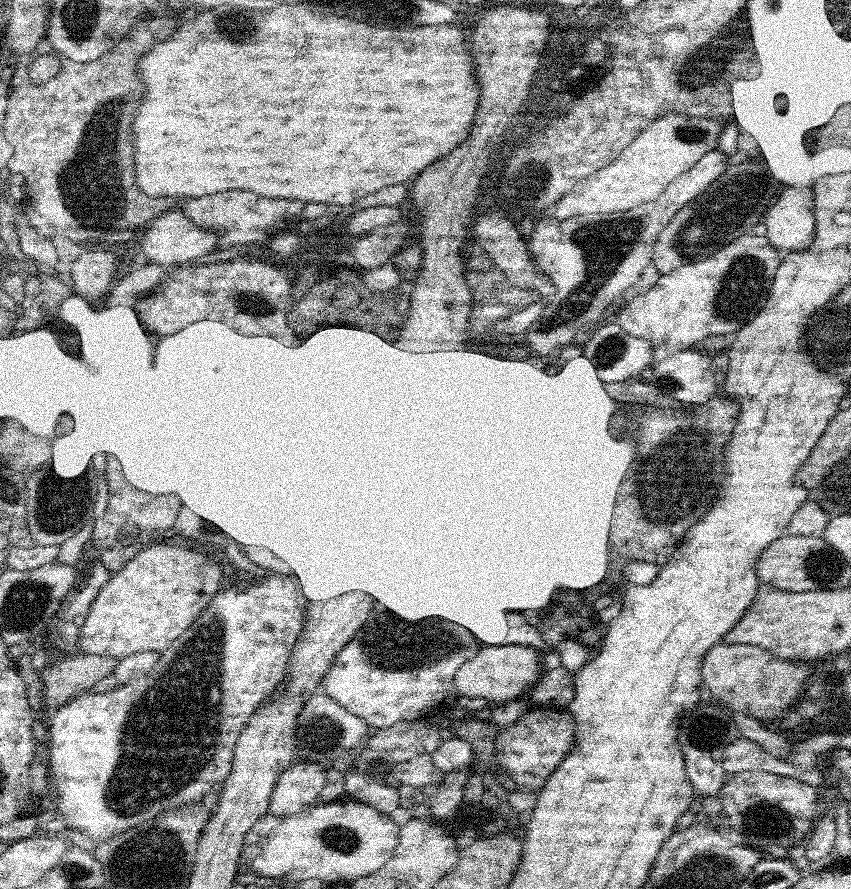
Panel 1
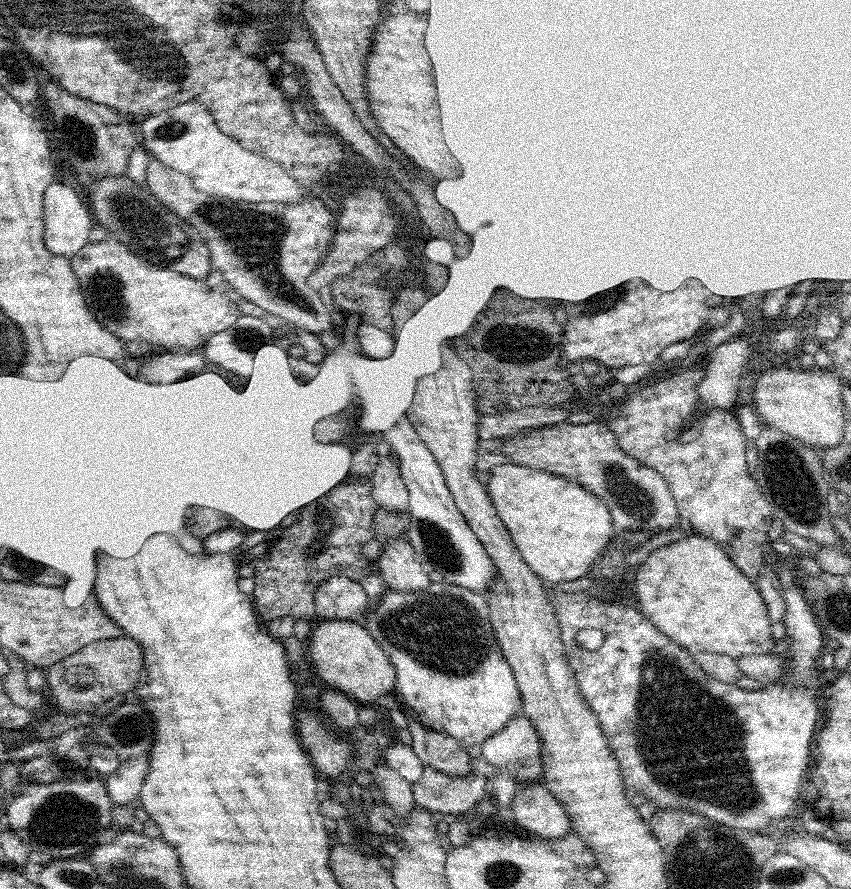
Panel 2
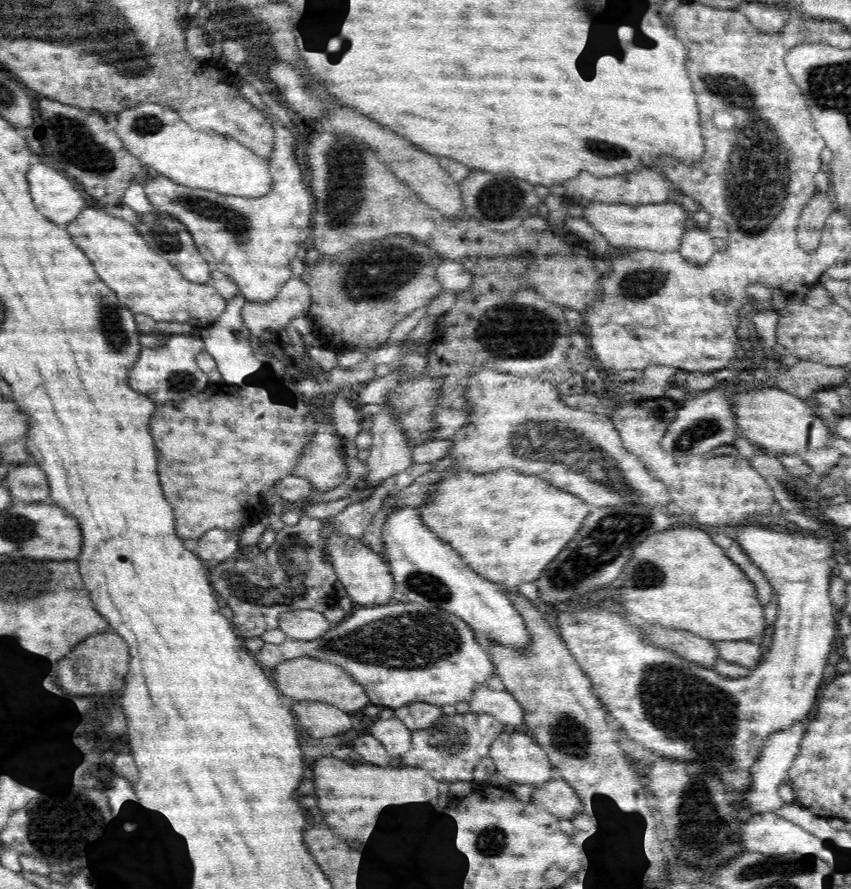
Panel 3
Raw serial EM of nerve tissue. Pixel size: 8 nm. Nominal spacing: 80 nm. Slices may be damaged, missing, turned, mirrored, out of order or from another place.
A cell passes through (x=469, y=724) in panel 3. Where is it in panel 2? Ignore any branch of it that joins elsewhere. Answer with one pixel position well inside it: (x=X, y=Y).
(x=440, y=793)

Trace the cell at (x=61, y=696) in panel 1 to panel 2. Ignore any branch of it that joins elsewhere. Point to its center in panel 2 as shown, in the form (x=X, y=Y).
(x=765, y=668)

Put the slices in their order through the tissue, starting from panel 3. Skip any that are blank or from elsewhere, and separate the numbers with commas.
3, 2, 1

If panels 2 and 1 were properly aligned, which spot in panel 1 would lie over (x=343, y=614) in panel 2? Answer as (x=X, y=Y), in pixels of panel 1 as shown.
(x=515, y=640)

